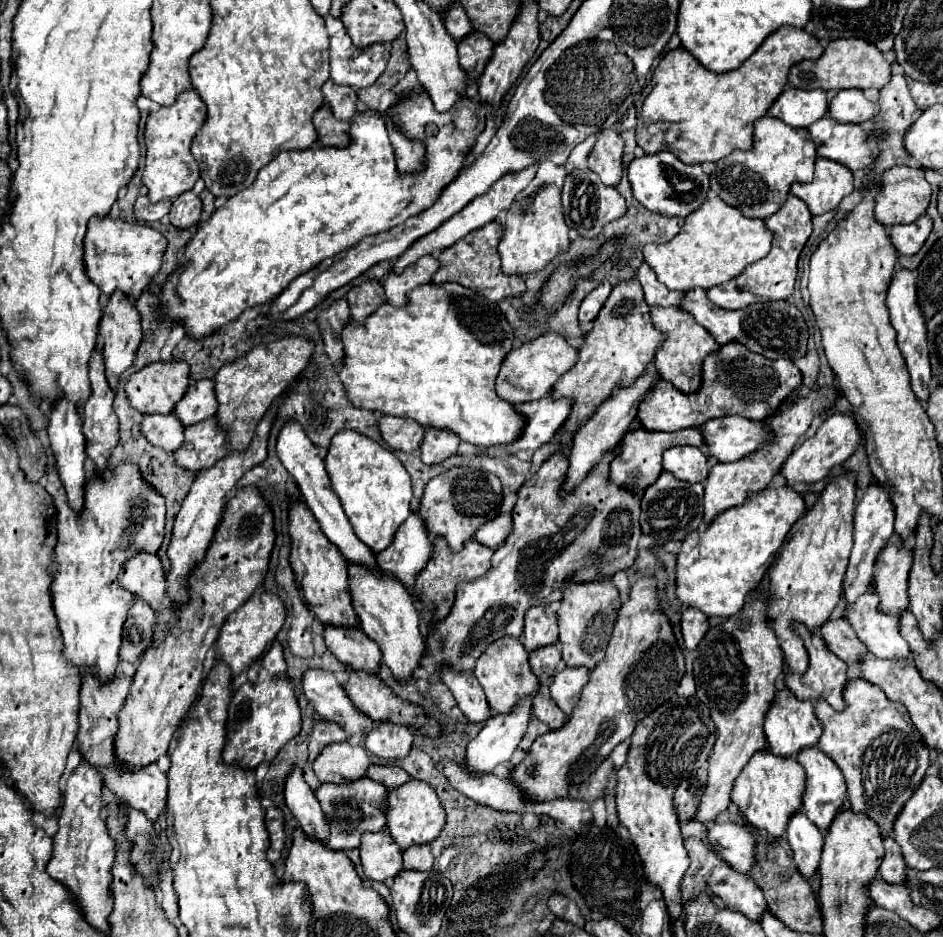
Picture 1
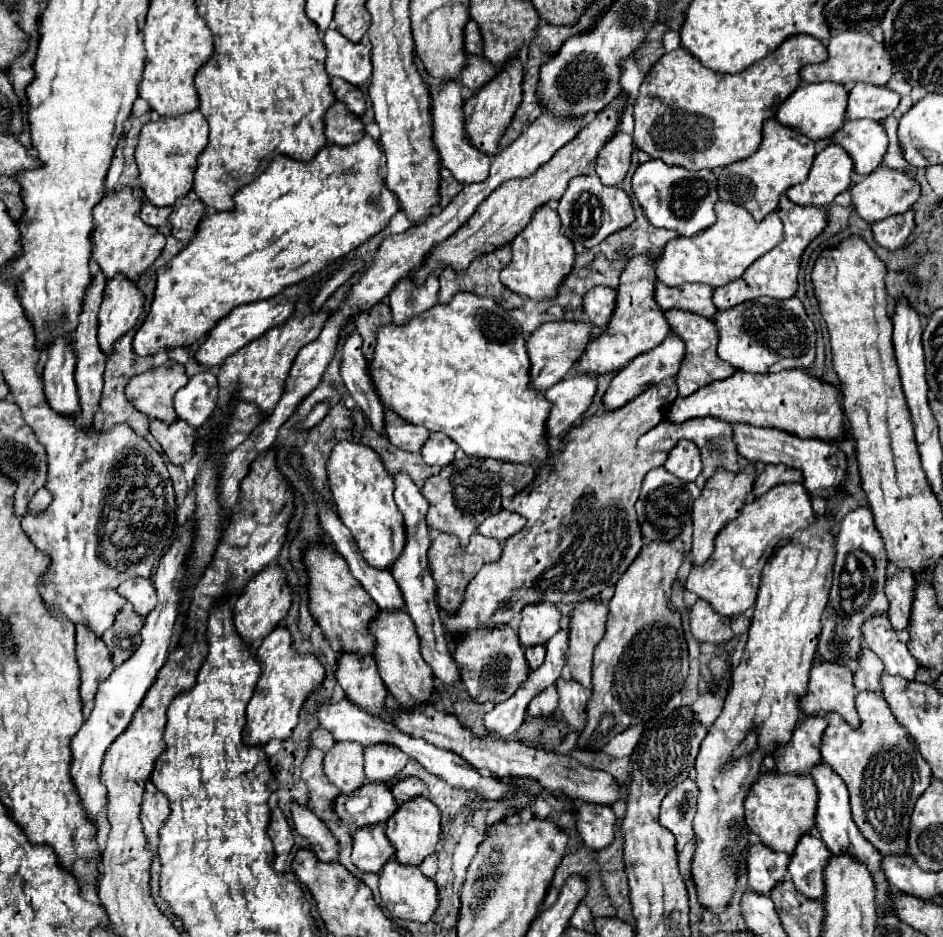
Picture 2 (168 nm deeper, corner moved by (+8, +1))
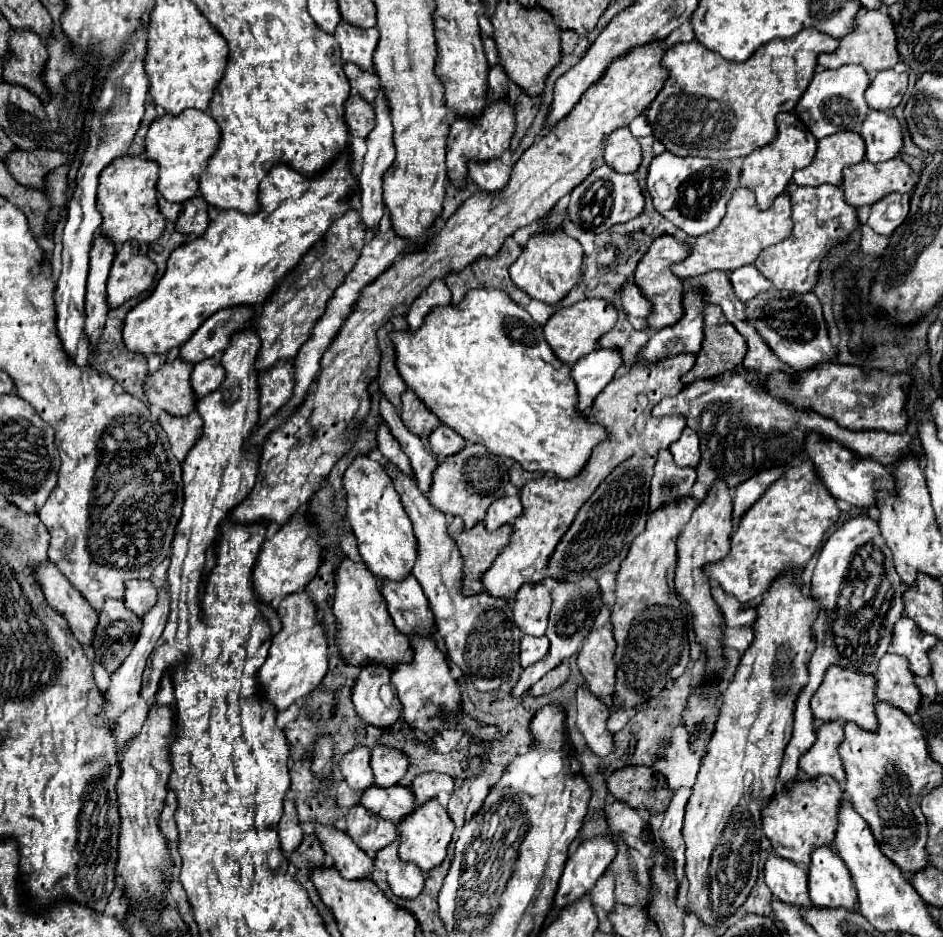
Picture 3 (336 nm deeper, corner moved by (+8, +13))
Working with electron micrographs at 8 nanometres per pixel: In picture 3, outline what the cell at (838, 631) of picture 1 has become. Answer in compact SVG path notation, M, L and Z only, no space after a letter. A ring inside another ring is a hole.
M885 653L877 665L875 681L877 701L891 703L909 715L917 711L921 693L913 681L913 673L907 667L907 659L893 653Z

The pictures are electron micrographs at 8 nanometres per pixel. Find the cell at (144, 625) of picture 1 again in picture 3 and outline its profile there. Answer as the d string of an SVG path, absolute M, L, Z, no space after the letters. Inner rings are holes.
M107 599L99 611L99 625L93 639L95 659L111 673L131 653L141 631L141 619L123 601Z

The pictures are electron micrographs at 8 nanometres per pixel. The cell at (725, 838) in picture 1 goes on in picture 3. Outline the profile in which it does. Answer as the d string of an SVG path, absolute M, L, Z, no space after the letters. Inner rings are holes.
M771 853L765 861L765 883L771 893L783 903L811 905L811 899L807 895L807 869L789 859L775 857Z

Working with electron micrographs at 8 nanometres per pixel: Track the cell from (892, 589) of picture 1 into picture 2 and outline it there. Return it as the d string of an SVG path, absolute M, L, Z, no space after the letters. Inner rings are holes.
M897 571L885 585L885 593L891 603L887 617L899 631L909 627L913 589L915 589L915 575L911 571Z

